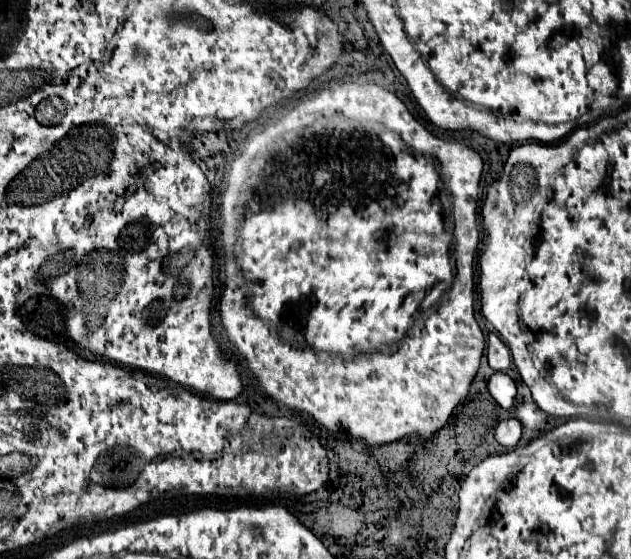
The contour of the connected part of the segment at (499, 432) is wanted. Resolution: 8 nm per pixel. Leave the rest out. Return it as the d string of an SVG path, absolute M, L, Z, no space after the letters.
M506 419L506 421L500 421L498 427L496 427L496 441L502 445L502 447L516 447L516 443L520 441L520 435L522 435L522 425L518 419Z

